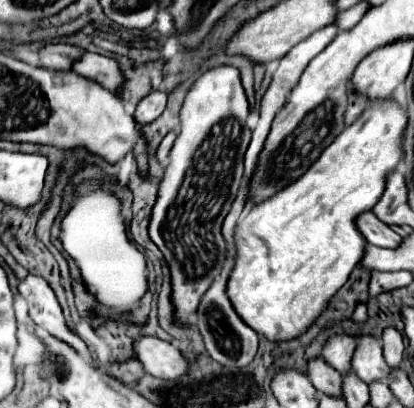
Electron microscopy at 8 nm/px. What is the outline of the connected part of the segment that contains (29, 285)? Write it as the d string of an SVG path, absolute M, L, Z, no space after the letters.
M28 275L24 281L20 281L18 285L20 295L28 301L28 311L30 311L30 319L46 329L50 335L66 341L68 345L72 345L80 357L88 359L90 351L86 347L86 343L72 331L68 329L68 325L64 323L64 315L62 315L62 307L52 291L52 287L42 281L42 277L36 275Z

